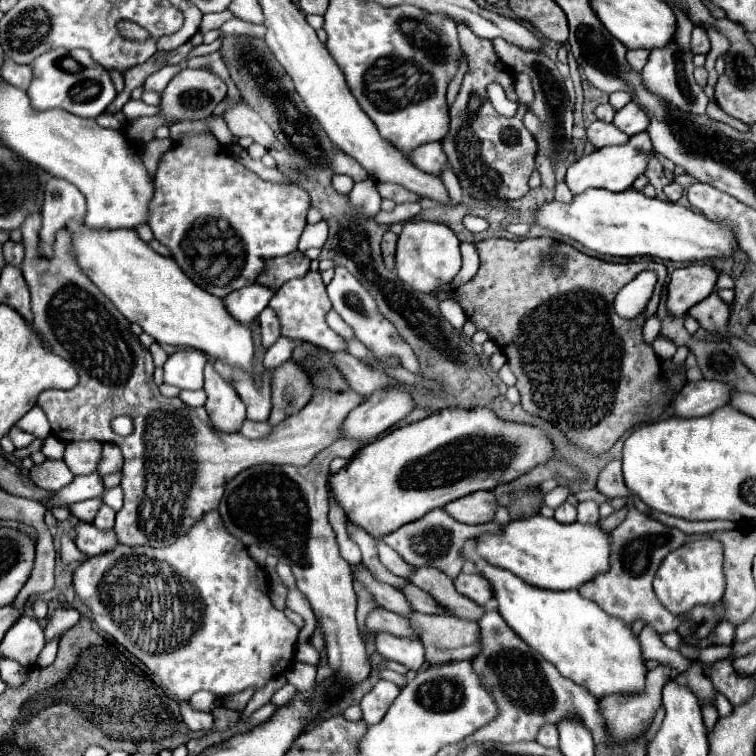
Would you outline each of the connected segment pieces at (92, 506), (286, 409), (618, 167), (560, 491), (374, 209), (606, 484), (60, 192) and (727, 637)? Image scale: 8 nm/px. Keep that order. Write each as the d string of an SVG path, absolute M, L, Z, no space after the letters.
M84 500L80 504L70 504L70 514L74 514L78 520L86 520L86 522L92 522L98 508L100 508L102 500Z
M286 360L272 372L272 414L268 422L276 426L298 408L304 408L312 392L312 380L304 376L304 368L294 360Z
M648 132L642 134L634 134L630 136L630 140L622 146L604 146L600 150L594 150L588 156L582 156L578 162L574 162L568 168L566 174L566 184L570 186L572 194L580 194L588 188L604 188L604 190L612 190L612 192L622 192L628 190L632 186L632 182L644 174L648 160L652 154L652 142Z
M558 486L552 492L544 494L544 504L550 506L550 508L558 508L566 500L568 494L570 494L570 488L568 486Z
M364 180L364 182L354 184L354 188L350 192L350 202L360 204L364 208L364 212L368 212L370 216L376 216L380 210L380 202L382 202L378 188L376 188L376 182Z
M612 460L598 476L596 486L606 498L626 498L630 496L630 490L624 484L622 478L622 460Z
M50 178L46 184L46 200L42 206L42 228L40 228L40 256L52 256L52 244L56 232L66 228L70 220L84 222L86 200L82 192L62 178Z
M720 622L716 628L714 628L714 632L708 636L708 638L704 638L702 640L702 648L706 648L708 644L716 644L716 646L720 646L720 644L732 644L734 642L734 630L736 630L736 626L732 624L732 622Z

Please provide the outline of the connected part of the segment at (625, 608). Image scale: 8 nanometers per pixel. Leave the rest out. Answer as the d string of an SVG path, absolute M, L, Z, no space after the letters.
M628 500L628 508L630 512L626 520L616 530L612 530L612 568L610 572L596 576L592 582L586 582L584 586L580 586L578 592L584 598L594 600L606 614L620 618L624 624L630 626L636 620L642 620L644 626L652 626L658 634L676 630L684 618L692 618L698 624L710 620L714 616L712 606L710 608L698 606L696 610L690 610L684 616L674 616L658 602L652 590L652 580L654 580L654 574L660 562L666 558L668 552L688 542L688 534L680 530L670 530L668 526L648 518L646 514L638 512L630 500Z

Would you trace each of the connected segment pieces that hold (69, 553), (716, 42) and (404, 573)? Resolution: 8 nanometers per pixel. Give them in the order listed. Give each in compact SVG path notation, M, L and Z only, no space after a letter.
M64 534L61 540L61 560L65 564L69 564L71 563L71 558L77 558L78 562L88 560L88 556L84 556L76 547L75 542Z
M714 27L708 30L708 36L711 43L711 49L710 52L706 55L704 67L709 75L707 84L714 87L719 78L715 70L715 63L719 56L728 51L729 42L726 37Z
M378 542L378 554L380 554L380 562L392 572L392 574L396 574L396 576L400 576L400 578L404 578L404 580L408 580L408 576L412 576L412 572L416 570L414 566L410 566L408 562L404 562L400 556L398 556L398 552L394 552L388 544L384 544L384 542Z

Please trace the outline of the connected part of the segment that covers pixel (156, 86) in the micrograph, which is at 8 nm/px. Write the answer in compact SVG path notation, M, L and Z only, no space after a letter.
M164 66L160 68L158 72L150 74L144 82L144 88L146 90L156 90L156 92L162 92L166 88L166 84L182 70L182 66Z

